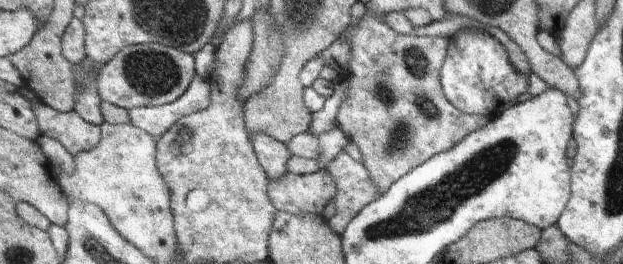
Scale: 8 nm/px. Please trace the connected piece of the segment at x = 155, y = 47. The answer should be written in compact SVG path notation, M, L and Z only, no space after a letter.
M136 44L121 49L99 69L97 89L102 102L132 109L163 106L184 95L195 74L194 55L164 44Z

